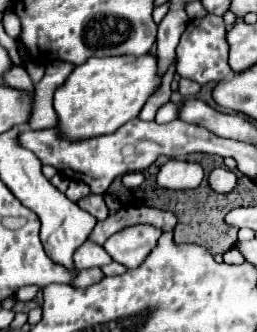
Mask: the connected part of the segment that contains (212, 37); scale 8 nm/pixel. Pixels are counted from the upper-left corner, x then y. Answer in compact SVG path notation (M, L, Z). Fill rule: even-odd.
M205 16L201 20L191 20L181 36L181 42L177 46L177 74L181 78L189 78L201 86L209 82L219 82L225 78L231 78L231 68L227 64L229 46L225 40L225 22L219 16Z

